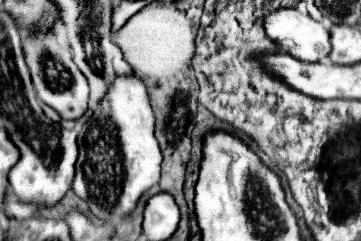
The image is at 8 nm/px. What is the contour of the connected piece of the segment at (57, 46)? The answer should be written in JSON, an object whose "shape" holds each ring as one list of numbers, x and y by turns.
{"shape":[[46,33,40,37,28,37,24,39,24,55,26,63,32,73,34,87,38,91,38,97,50,105,56,113,60,113,62,119,78,119,88,109,88,81,82,75,82,71,72,61,70,45,60,41,56,33]]}

